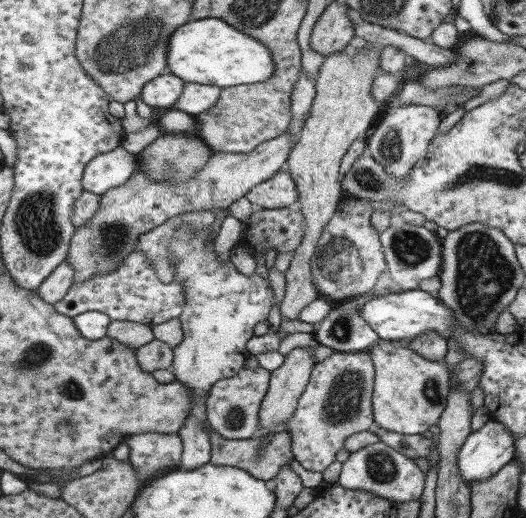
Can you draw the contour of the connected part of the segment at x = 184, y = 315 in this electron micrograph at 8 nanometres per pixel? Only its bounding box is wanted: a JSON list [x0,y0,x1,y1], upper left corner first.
[167,223,274,471]

